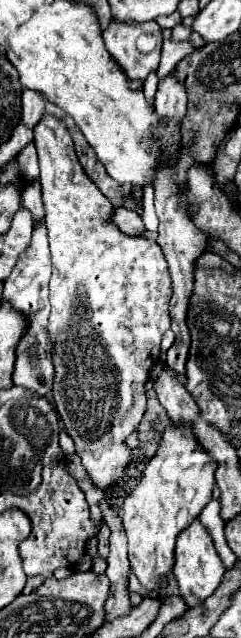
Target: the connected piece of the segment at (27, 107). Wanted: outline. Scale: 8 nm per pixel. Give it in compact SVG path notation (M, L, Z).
M24 89L22 93L22 123L30 129L34 129L40 119L44 117L44 99L38 91L32 89Z

